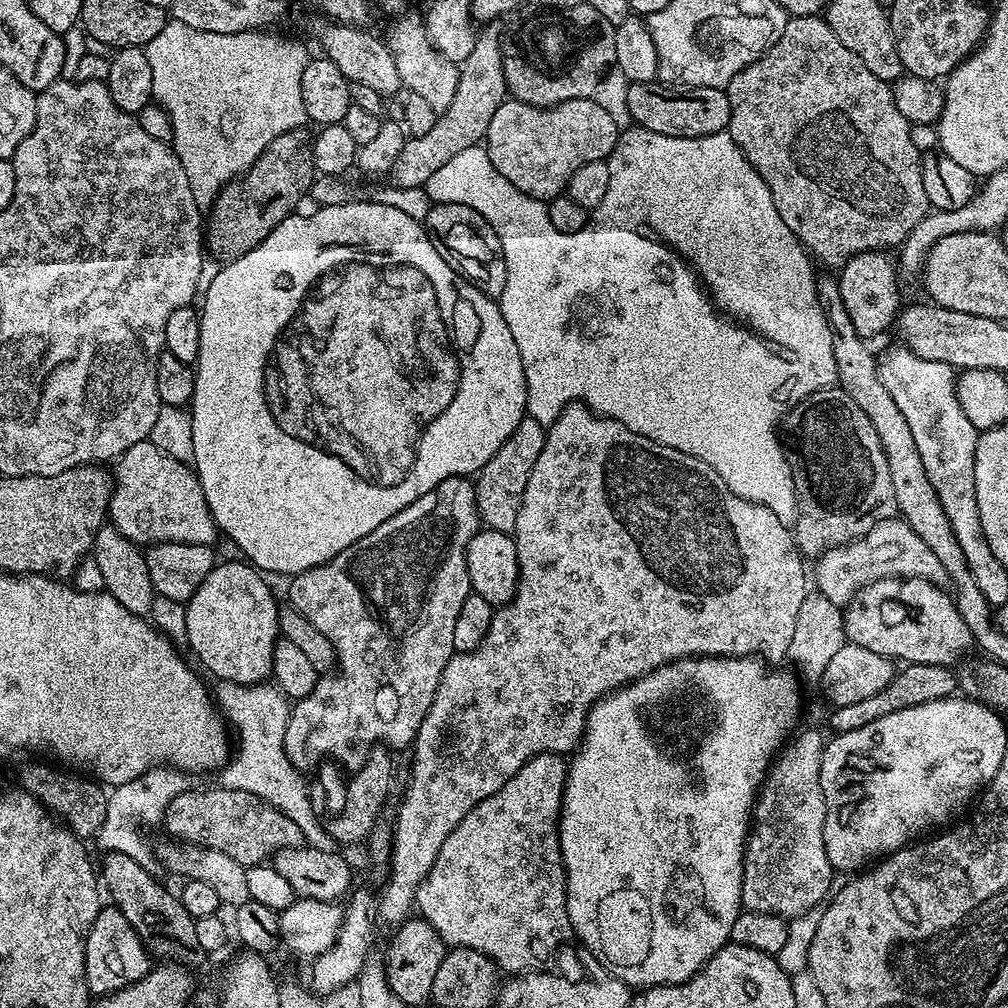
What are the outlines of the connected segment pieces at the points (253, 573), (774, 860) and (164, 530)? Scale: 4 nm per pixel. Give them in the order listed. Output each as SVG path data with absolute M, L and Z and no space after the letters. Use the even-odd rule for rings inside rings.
M247 562L240 564L217 563L206 574L198 590L186 601L187 647L213 672L216 680L229 680L239 684L259 684L272 674L272 651L280 636L280 608L272 597L272 588L265 577Z
M816 728L799 732L777 752L752 810L740 899L749 912L793 918L819 909L829 899L834 869L826 858L826 798L820 781L826 736Z
M149 439L130 446L118 457L114 464L114 483L112 497L108 503L107 519L111 527L116 528L128 540L141 546L165 544L166 542L186 542L187 544L215 545L218 529L210 514L210 506L206 506L206 498L202 494L200 479L187 463L172 458L164 453Z

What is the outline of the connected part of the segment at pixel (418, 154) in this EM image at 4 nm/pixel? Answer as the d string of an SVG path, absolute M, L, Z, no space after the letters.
M492 21L483 25L477 31L477 38L472 51L470 51L468 58L459 65L459 82L453 101L450 102L450 106L447 107L444 113L437 115L434 126L432 126L426 134L411 136L406 140L400 154L398 154L396 158L396 162L393 164L393 168L388 173L393 185L404 188L425 187L431 175L433 175L439 167L446 166L451 158L454 158L459 151L480 144L487 137L490 121L494 118L495 111L498 110L498 106L500 106L502 101L507 99L508 96L504 68L504 29L502 30L501 26L502 24L499 21Z

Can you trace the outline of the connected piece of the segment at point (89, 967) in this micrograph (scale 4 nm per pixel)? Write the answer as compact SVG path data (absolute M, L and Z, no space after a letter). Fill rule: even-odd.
M114 906L101 907L98 918L94 918L94 926L86 938L86 986L93 997L109 996L134 982L138 982L151 968L154 967L153 957L148 955L148 950L138 938L134 926L126 922L126 914Z

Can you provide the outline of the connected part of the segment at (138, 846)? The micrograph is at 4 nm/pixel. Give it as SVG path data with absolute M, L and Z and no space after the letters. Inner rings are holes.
M161 766L151 768L146 774L139 775L131 782L117 785L108 796L106 818L94 837L103 853L116 852L134 858L147 872L156 874L161 871L161 864L155 851L144 843L142 835L137 834L140 826L159 825L167 806L178 794L187 791L189 777L179 769Z

